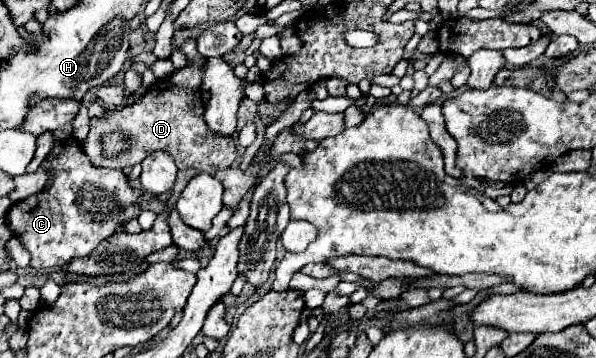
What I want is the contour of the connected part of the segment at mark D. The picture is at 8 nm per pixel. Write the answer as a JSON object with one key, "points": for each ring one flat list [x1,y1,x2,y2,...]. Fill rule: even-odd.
{"points":[[187,40,181,48,187,58,189,64,177,72,173,72,167,78,159,78,151,84,149,92,135,104,125,106,123,110,107,110,105,118,93,118,91,120,91,134,87,140,83,140,83,150,85,154,91,158,91,162,95,166,105,166,105,168,131,168,133,164,145,160,153,150,165,150,173,156,173,160,177,162,179,174,177,174,177,182,173,186,173,198,167,202,167,206,175,206,181,190,187,186,187,182,197,176,199,172,207,172,211,176,215,176,217,170,225,170,233,164,233,160,237,158,237,148,233,138,219,138,219,134,211,134,211,130,207,130,207,124,203,120,203,100,201,100,201,74,203,68,201,64,205,62,203,56,199,56,195,40],[119,130,121,134,125,134,127,138,133,138,135,146,131,146,131,150,127,154,123,154,123,158,117,158,115,162,107,162,101,156,99,150,99,142,101,136,107,132]]}

